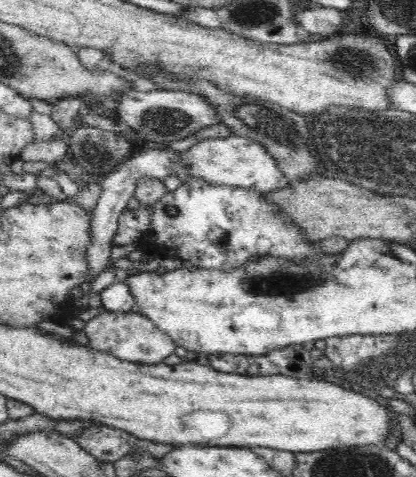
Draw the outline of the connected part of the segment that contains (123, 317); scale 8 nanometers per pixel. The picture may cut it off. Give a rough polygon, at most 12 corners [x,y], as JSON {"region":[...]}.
{"region":[[104,312],[85,322],[93,349],[158,364],[178,346],[147,317]]}

